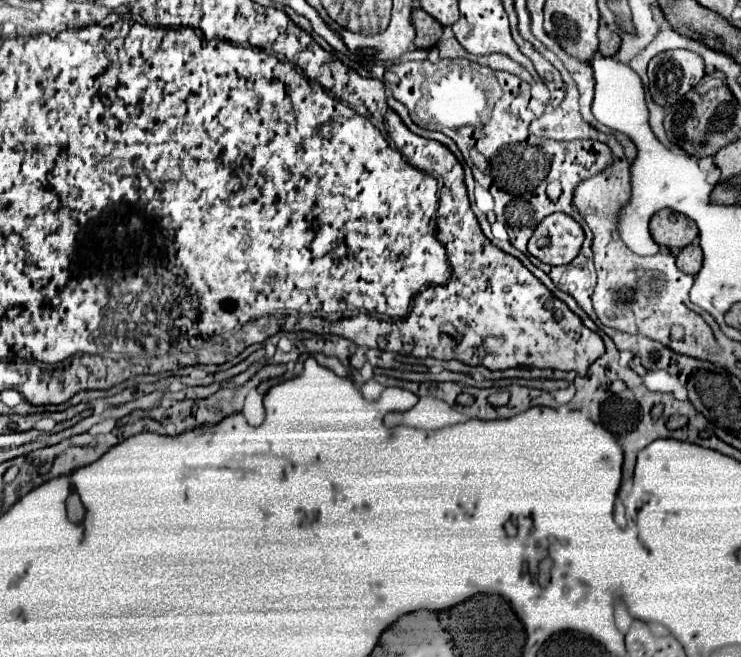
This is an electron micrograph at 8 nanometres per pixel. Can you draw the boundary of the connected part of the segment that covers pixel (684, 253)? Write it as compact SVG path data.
M690 243L688 247L680 249L680 253L676 255L676 265L682 273L688 275L696 275L702 267L702 249L698 243Z

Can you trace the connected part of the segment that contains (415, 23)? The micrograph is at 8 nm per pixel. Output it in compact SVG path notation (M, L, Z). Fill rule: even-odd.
M418 5L412 7L412 27L416 27L414 47L418 49L430 49L442 37L440 23L434 17L426 15L426 11L422 11Z

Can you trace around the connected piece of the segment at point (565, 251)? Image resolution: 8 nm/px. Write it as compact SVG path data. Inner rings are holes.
M566 213L544 217L528 241L528 253L548 265L568 265L580 253L582 227Z

